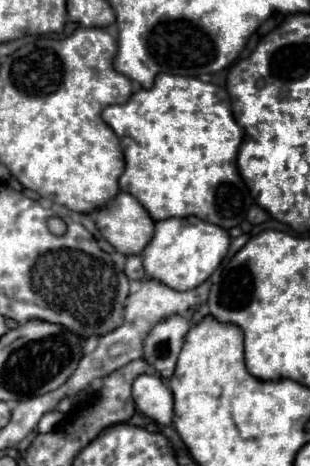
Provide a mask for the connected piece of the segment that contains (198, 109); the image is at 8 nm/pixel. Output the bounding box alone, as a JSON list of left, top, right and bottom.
[103,74,253,230]

